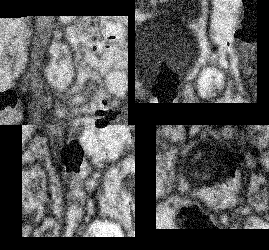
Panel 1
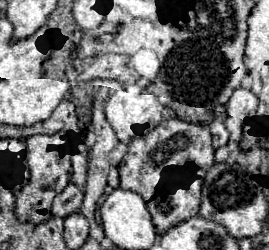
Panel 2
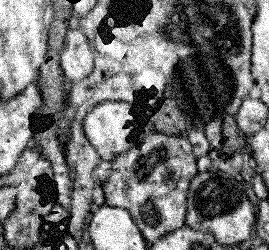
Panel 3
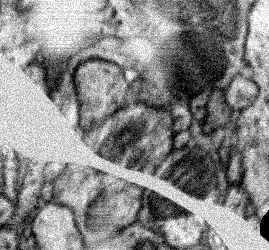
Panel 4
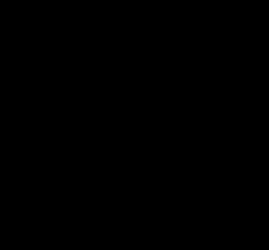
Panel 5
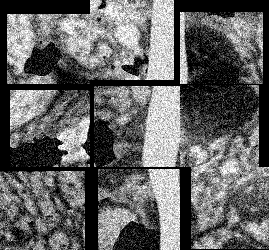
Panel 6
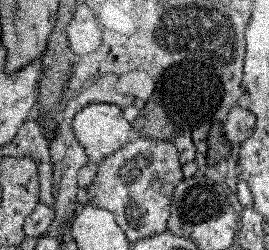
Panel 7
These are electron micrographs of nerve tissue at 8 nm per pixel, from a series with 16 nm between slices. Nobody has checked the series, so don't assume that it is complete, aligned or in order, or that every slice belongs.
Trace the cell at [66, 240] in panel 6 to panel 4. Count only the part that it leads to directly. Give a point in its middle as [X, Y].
[6, 240]

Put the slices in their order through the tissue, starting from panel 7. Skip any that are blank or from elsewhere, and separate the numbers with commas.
7, 4, 3, 2, 1, 6

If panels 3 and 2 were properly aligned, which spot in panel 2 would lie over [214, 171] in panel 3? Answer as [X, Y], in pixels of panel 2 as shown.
[230, 163]

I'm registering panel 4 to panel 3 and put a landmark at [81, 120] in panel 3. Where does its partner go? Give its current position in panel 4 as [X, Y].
[72, 69]

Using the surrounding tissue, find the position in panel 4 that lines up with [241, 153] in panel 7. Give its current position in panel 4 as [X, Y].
[240, 120]

